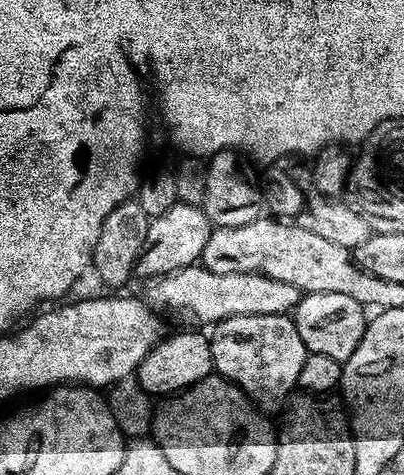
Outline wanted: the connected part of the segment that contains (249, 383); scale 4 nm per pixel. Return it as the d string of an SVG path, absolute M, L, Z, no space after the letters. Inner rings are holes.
M283 313L238 315L217 321L211 326L208 346L213 370L264 411L282 404L291 395L292 389L297 388L298 371L302 371L302 363L309 354L302 339L298 339L291 316Z

